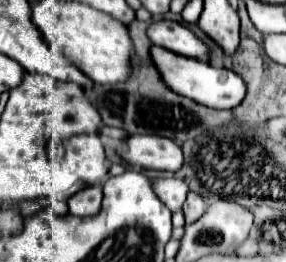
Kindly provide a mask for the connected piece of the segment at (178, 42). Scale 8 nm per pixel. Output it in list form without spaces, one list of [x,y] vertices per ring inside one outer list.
[[[155,20],[147,26],[147,36],[151,44],[171,50],[181,56],[207,58],[207,46],[185,26],[171,20]]]

